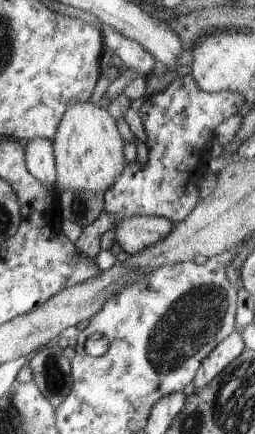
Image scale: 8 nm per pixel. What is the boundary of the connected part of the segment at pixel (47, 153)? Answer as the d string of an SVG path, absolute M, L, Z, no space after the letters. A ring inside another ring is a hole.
M35 138L24 143L24 154L29 173L39 179L48 190L55 189L55 156L52 140Z

